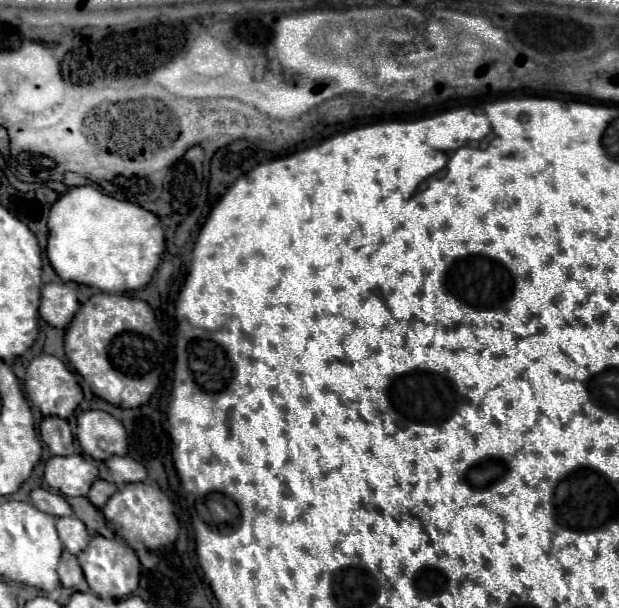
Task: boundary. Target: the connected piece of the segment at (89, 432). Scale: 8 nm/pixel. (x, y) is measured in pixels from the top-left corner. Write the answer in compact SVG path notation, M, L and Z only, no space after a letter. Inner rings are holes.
M83 411L77 417L77 439L83 451L97 461L127 453L125 427L105 411Z

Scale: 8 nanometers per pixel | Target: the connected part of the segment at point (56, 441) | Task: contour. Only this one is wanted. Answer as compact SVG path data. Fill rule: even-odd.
M56 416L45 417L39 431L42 442L53 456L68 456L74 453L73 435L67 420Z

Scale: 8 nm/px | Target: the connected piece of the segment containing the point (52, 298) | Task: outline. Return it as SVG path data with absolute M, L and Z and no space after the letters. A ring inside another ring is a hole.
M47 283L41 287L41 319L57 329L65 329L79 309L77 291L67 283Z

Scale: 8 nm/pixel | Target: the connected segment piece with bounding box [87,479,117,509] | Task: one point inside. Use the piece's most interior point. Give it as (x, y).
(101, 491)

